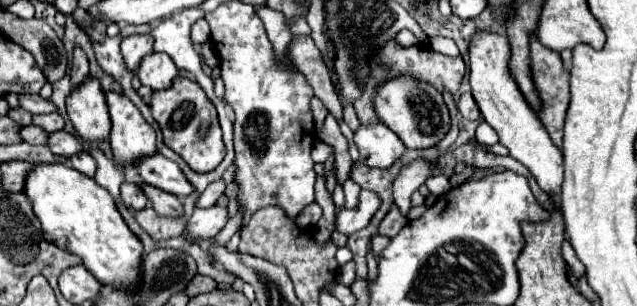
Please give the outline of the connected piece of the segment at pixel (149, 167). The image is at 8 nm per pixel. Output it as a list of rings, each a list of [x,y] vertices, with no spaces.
[[[151,154],[139,158],[133,168],[139,172],[143,182],[157,186],[165,192],[177,194],[179,198],[185,198],[187,194],[193,192],[193,186],[189,186],[187,178],[179,170],[179,166],[171,160],[167,160],[163,154]]]

